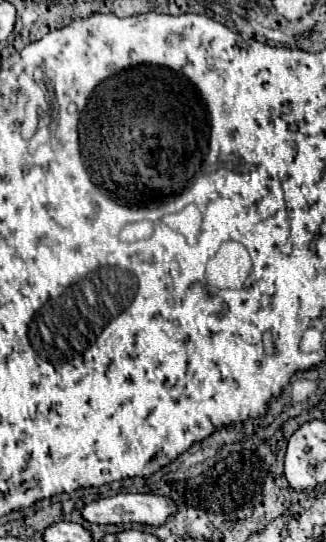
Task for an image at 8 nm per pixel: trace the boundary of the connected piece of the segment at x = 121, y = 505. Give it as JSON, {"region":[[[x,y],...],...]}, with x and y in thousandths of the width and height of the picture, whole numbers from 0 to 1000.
{"region":[[[353,911],[340,919],[304,919],[261,934],[248,945],[267,963],[291,967],[451,967],[451,970],[500,970],[506,959],[537,948],[537,923],[482,915],[482,911]]]}

